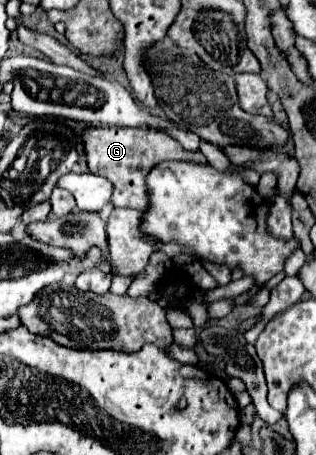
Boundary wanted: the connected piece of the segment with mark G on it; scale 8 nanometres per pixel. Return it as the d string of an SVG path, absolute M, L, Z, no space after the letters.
M89 127L81 139L85 143L89 171L95 175L107 177L115 185L115 191L111 197L111 203L115 207L145 209L145 205L147 205L145 177L153 165L157 165L165 159L183 159L183 161L195 161L195 163L207 161L201 151L193 153L193 151L181 149L181 145L177 145L177 141L173 141L173 137L169 137L165 133L157 133L157 131L147 131L147 129Z

